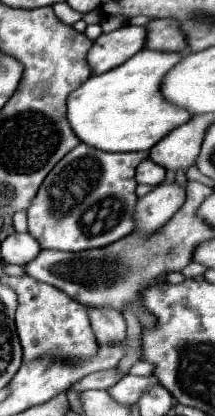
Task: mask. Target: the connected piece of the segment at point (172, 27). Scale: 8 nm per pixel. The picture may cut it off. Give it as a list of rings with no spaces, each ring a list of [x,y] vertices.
[[[151,20],[147,26],[147,38],[145,48],[159,50],[159,52],[189,52],[189,46],[185,42],[185,36],[179,30],[179,24],[175,20]]]

